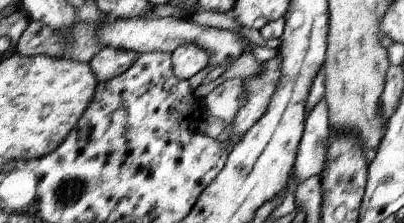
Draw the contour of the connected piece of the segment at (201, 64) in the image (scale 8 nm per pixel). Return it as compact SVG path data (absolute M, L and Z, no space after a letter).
M183 44L174 50L173 71L178 80L187 81L209 64L209 56L204 48L196 44Z

